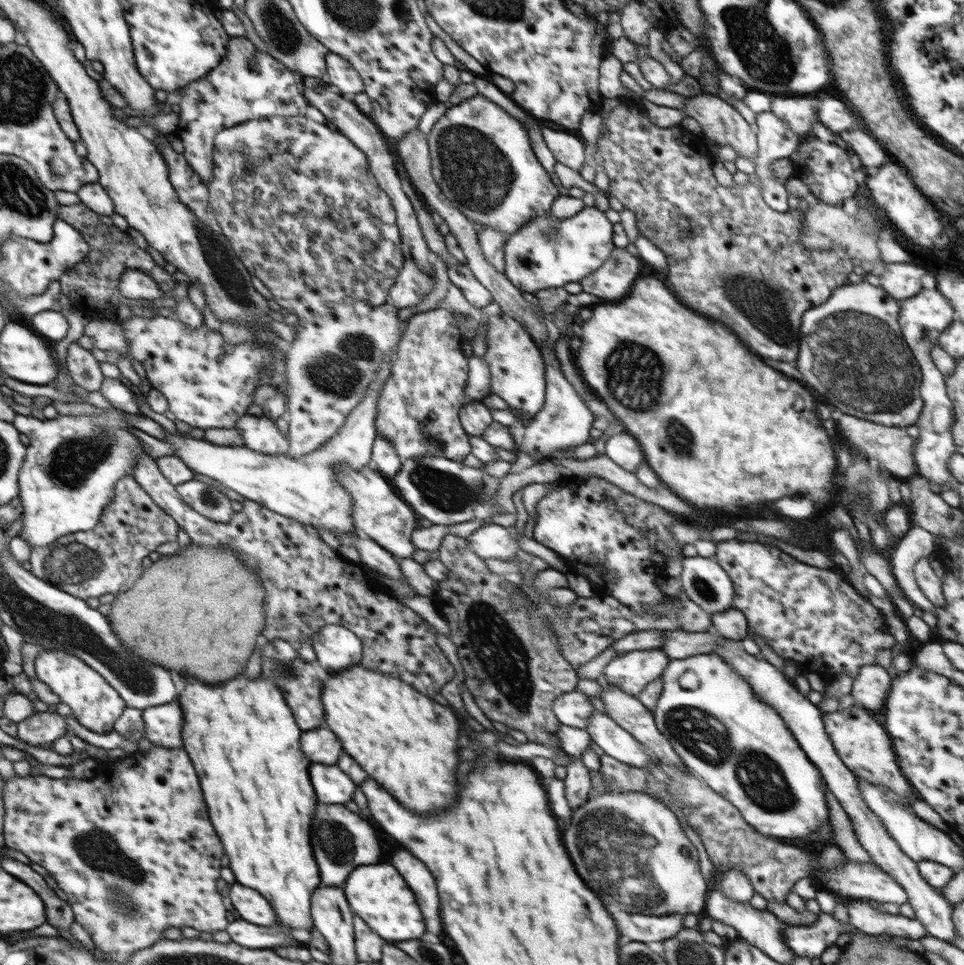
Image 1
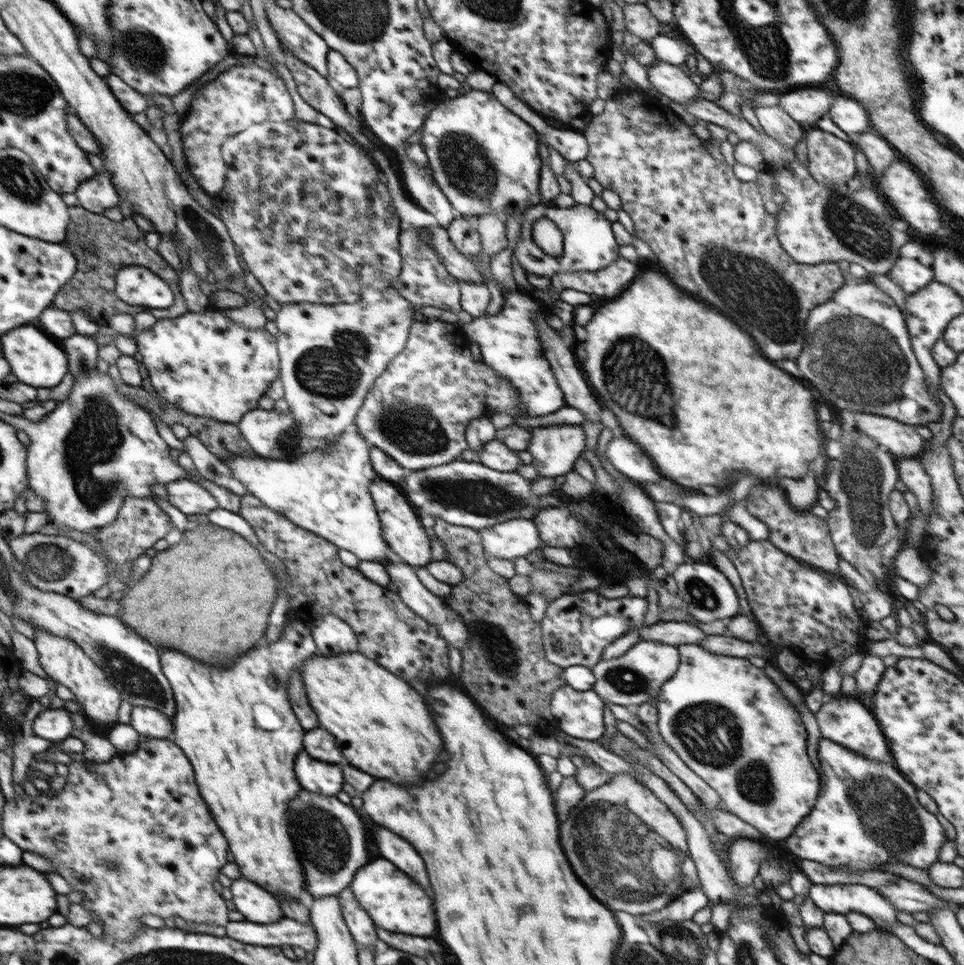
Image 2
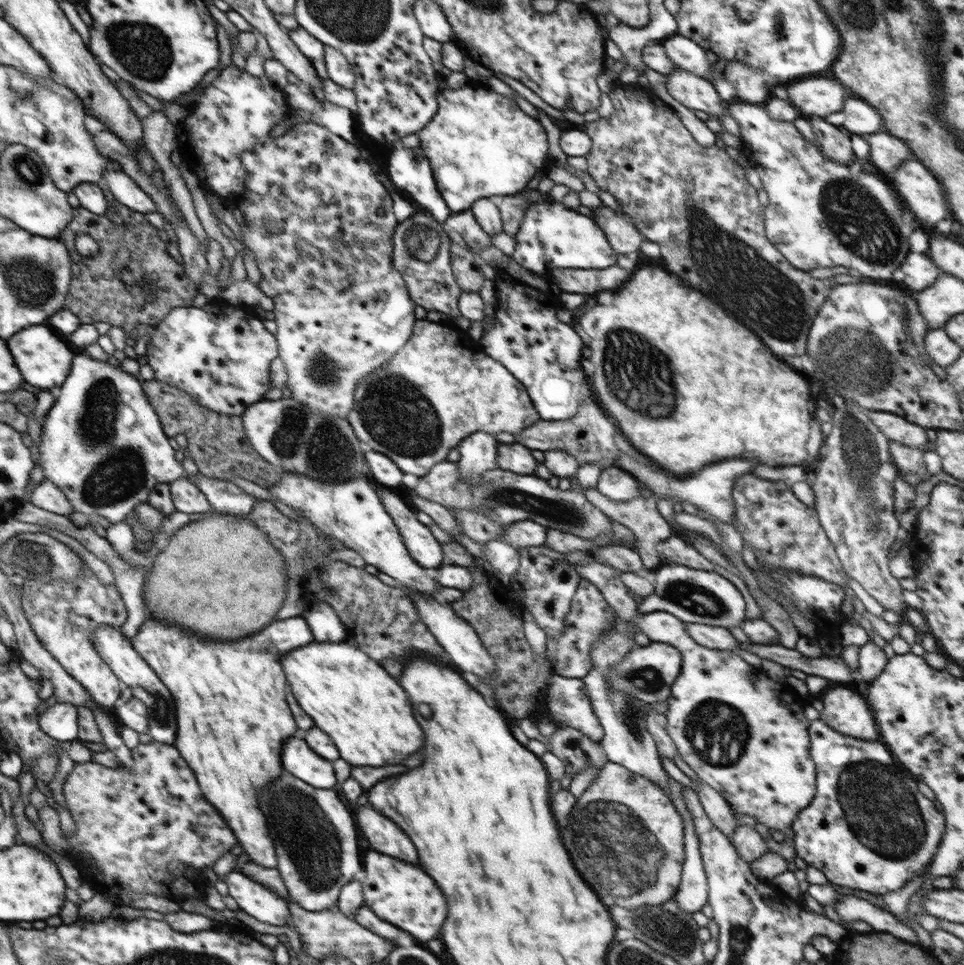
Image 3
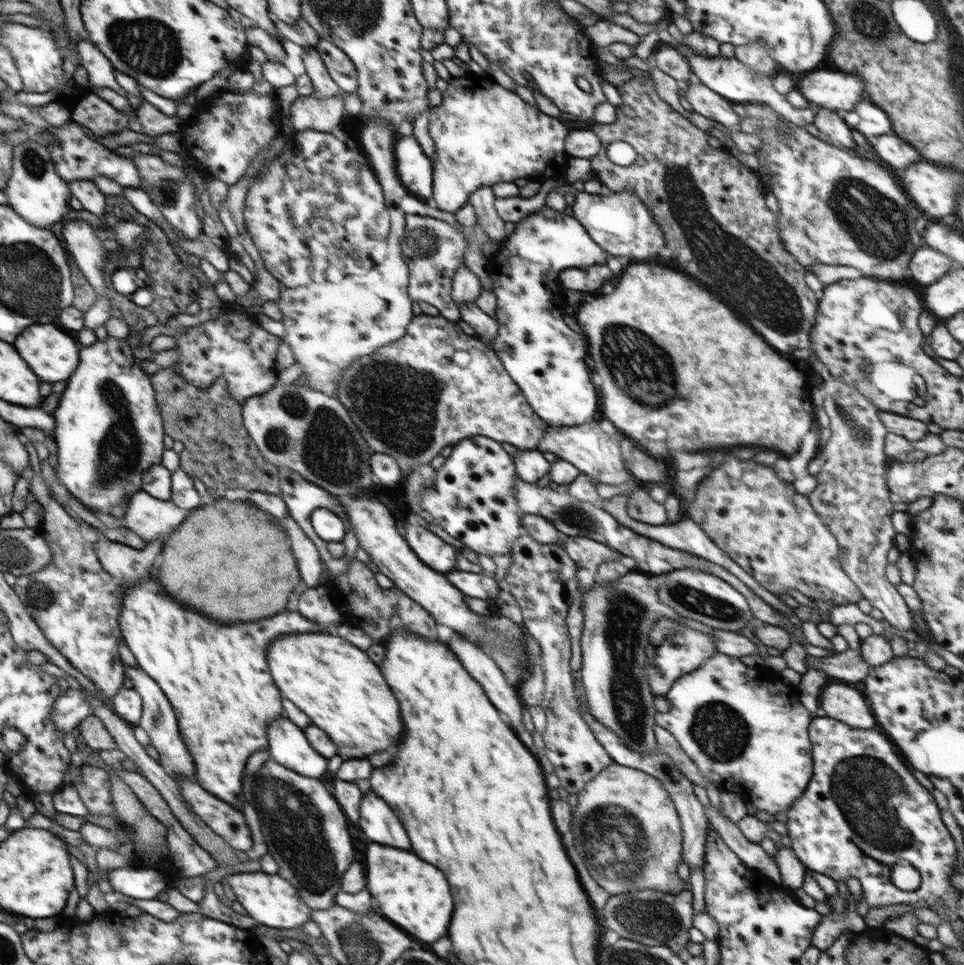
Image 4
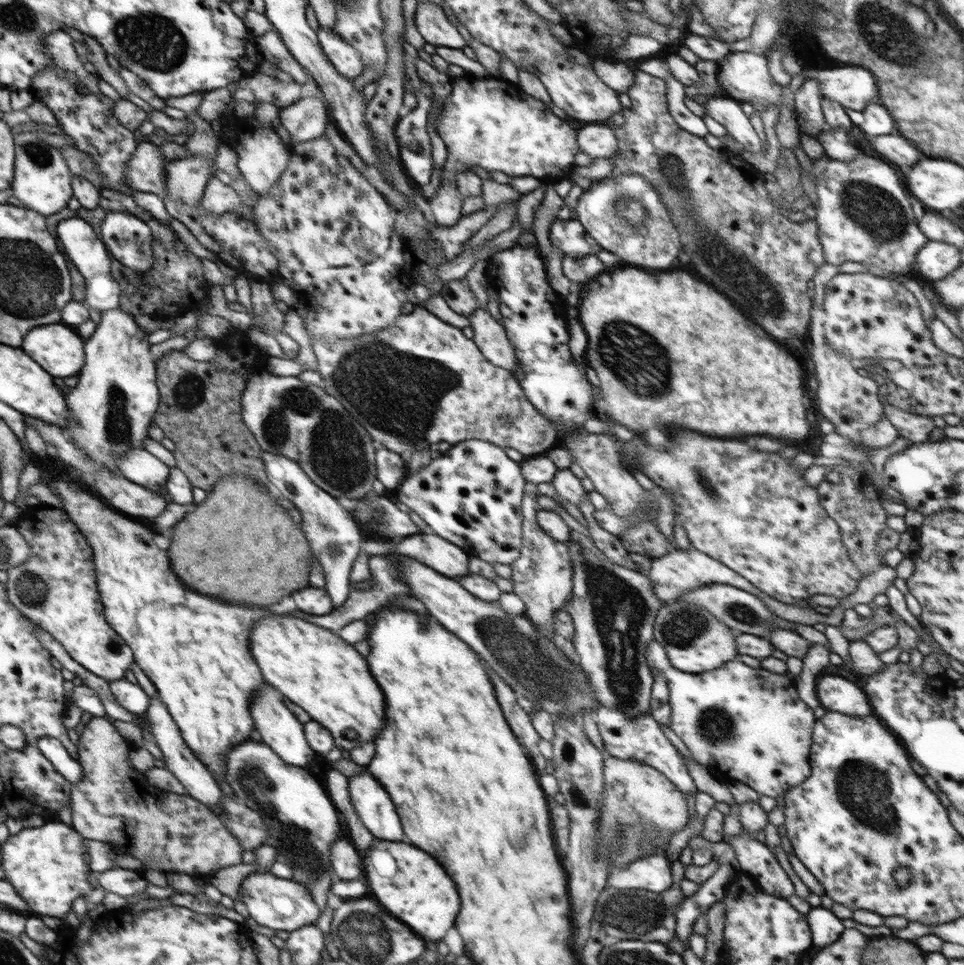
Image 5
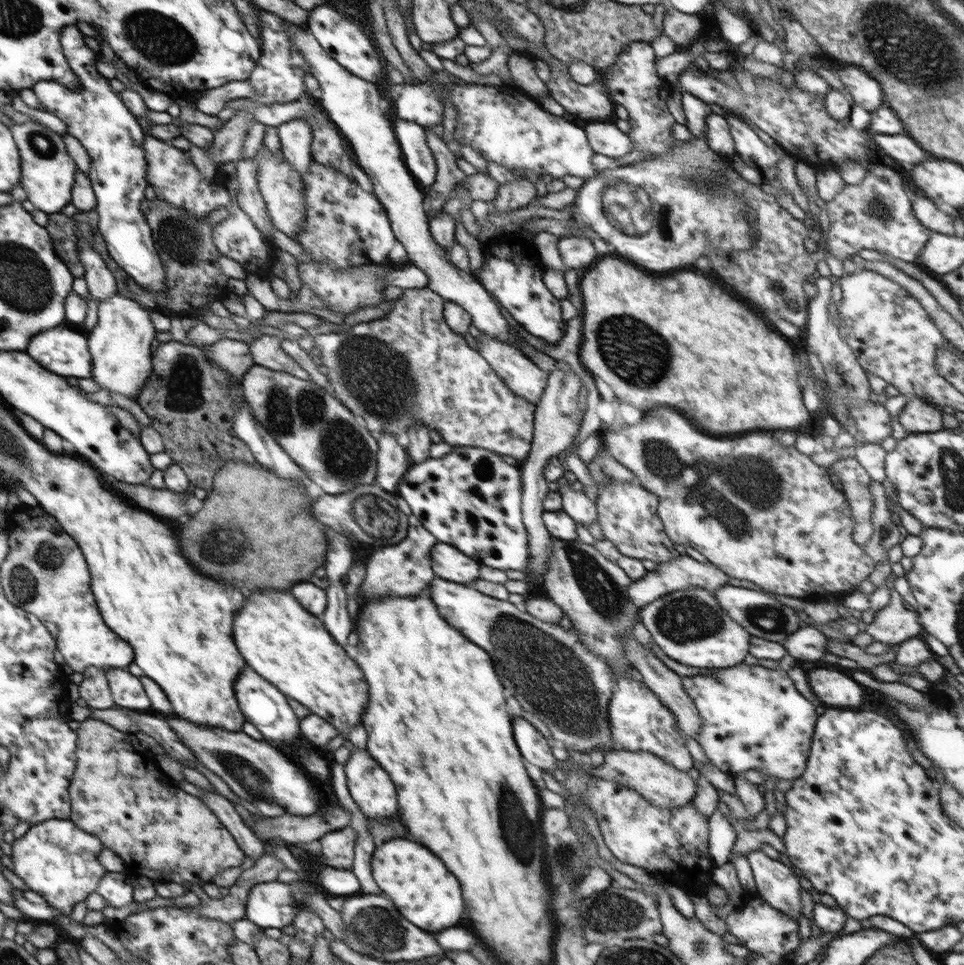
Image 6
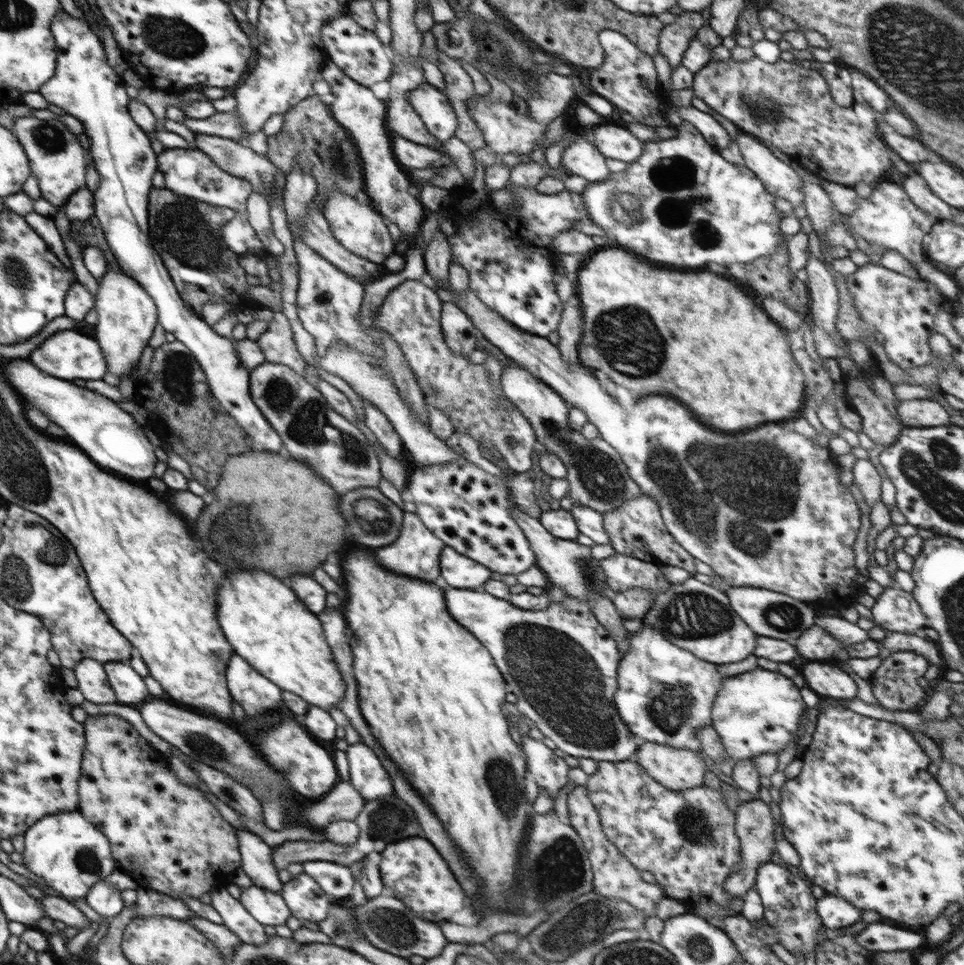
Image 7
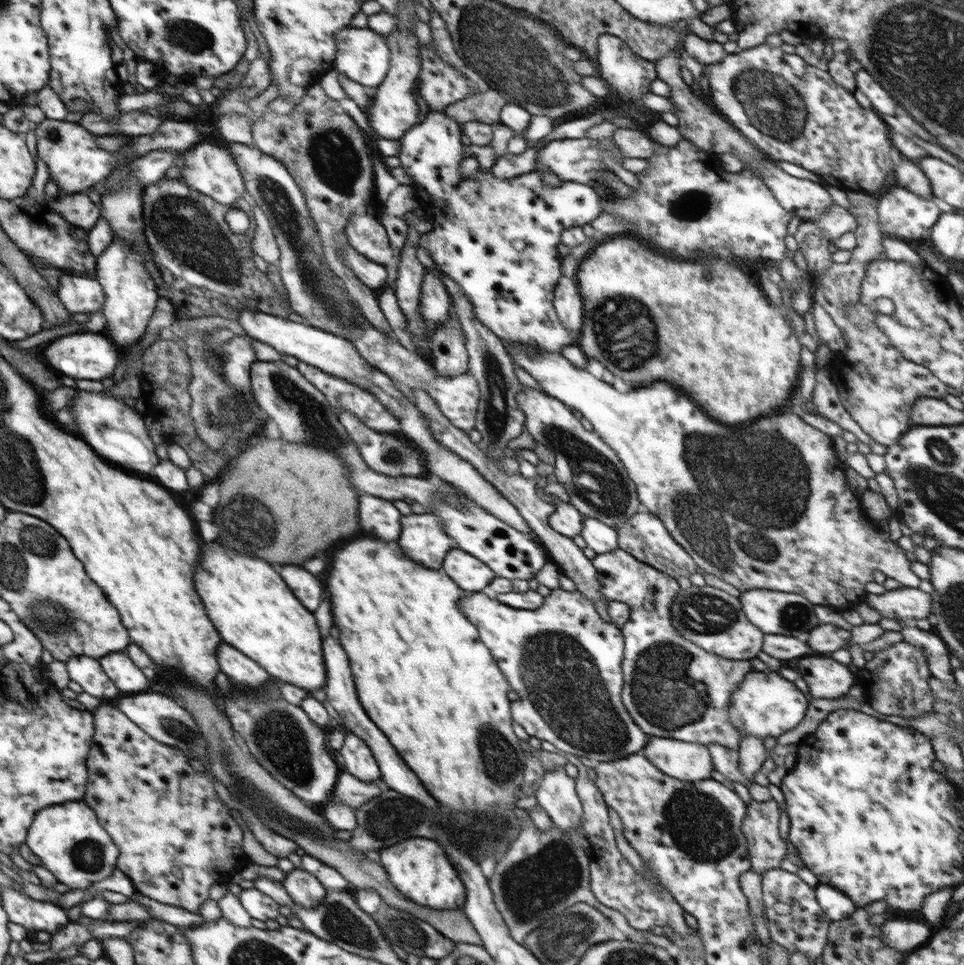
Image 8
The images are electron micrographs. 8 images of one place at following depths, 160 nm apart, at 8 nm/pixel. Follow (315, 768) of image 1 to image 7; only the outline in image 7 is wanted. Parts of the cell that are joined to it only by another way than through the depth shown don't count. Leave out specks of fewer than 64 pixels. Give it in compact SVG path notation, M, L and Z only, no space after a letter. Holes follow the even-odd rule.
M232 656L226 670L231 698L246 710L248 716L260 716L282 708L283 690L254 670L240 656Z

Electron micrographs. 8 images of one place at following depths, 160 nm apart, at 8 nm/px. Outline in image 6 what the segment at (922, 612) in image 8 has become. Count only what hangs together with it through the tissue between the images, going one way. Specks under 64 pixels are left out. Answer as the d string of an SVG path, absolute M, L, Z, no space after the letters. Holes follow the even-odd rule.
M891 589L888 606L878 610L874 621L867 625L867 633L876 642L900 644L905 640L921 637L924 634L919 615L898 594L898 589Z

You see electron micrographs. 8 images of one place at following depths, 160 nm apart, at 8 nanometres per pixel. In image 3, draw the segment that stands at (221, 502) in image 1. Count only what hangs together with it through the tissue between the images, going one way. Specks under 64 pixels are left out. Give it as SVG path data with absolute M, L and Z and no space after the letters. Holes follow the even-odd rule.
M178 479L169 486L175 511L186 514L210 514L211 505L206 496L192 482L187 479Z

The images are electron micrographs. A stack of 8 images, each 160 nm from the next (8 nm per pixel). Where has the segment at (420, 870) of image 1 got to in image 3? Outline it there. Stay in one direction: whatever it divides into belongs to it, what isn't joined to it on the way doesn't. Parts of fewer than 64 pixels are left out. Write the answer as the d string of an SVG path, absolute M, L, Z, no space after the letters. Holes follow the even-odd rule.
M360 808L355 822L374 850L410 864L418 864L414 844L392 820L388 820L386 816L382 816L372 808Z

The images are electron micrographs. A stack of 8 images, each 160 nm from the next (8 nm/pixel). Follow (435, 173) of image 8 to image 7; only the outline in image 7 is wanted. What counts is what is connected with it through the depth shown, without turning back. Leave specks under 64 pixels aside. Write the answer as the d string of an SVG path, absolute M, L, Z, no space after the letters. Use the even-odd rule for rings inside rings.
M422 83L417 89L407 92L407 101L426 130L441 142L441 146L434 149L443 150L445 142L456 136L458 124L449 95L431 84ZM508 184L507 189L514 193L518 205L505 212L488 208L486 210L488 214L486 218L482 216L481 224L473 224L474 228L466 226L456 230L454 235L449 236L452 249L451 262L466 268L470 277L469 287L488 308L503 316L520 330L547 338L551 332L557 330L564 307L564 303L557 295L554 282L554 275L557 273L556 258L559 255L553 250L551 242L559 232L570 230L574 222L588 217L587 207L581 194L577 192L564 190L558 194L542 194L534 188L513 186L513 184Z

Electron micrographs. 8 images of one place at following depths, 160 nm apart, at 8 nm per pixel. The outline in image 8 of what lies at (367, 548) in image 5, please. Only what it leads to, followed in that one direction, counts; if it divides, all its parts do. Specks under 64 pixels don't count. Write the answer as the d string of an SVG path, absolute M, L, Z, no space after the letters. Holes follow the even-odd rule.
M457 548L448 551L441 568L462 590L468 592L484 590L497 576L487 564Z

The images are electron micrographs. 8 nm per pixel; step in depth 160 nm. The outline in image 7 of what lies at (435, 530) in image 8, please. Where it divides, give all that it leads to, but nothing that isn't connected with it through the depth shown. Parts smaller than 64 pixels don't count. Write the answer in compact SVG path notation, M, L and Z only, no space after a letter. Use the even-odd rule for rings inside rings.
M404 511L400 536L396 538L392 546L378 548L373 556L375 556L375 560L378 560L378 564L382 568L386 568L390 572L432 582L434 578L441 576L439 558L441 550L444 548L444 542L426 528L426 525L419 519L418 515Z

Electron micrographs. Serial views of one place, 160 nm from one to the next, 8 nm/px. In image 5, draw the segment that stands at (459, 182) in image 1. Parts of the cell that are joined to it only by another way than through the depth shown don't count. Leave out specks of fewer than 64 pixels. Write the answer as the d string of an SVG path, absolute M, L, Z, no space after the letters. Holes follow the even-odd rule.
M464 76L452 80L451 85L452 92L444 100L437 118L437 132L447 148L444 175L441 176L440 188L427 200L432 209L432 216L439 225L452 226L463 215L457 174L470 171L472 166L480 166L488 172L504 172L511 177L533 176L547 182L569 178L576 168L574 157L579 153L578 132L567 124L565 119L554 115L546 104L526 94L518 84L499 78L477 79Z

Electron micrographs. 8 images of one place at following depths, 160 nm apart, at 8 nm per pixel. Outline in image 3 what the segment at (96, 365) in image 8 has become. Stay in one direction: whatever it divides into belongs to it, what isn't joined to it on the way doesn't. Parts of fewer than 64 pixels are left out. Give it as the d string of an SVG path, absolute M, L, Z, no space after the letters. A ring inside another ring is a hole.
M30 326L30 328L20 330L20 334L14 334L6 342L16 360L16 366L20 368L20 372L28 384L44 388L44 390L52 388L57 391L58 387L64 384L66 376L70 372L76 351L69 343L66 344L64 340L60 340L52 330L46 326Z

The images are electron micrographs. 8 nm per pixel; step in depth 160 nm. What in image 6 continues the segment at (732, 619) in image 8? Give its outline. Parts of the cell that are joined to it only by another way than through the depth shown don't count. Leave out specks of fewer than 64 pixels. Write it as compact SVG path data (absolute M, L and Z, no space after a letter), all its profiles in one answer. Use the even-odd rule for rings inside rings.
M675 590L642 608L640 618L660 650L682 666L723 669L737 665L748 654L750 634L728 618L710 590Z

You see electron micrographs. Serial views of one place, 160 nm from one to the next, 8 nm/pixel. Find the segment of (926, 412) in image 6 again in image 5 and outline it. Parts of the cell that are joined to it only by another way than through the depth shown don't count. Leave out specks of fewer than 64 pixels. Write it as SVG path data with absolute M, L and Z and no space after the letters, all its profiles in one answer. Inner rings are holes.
M885 402L884 415L899 432L899 436L911 441L922 443L929 440L930 433L934 430L934 421L930 416L912 414Z

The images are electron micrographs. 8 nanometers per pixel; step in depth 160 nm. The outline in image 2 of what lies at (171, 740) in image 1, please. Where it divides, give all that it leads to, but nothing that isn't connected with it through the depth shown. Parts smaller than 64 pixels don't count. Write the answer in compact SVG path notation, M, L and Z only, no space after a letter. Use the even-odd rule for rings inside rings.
M133 706L129 725L148 738L168 739L173 734L173 719L169 719L160 710L144 706Z

